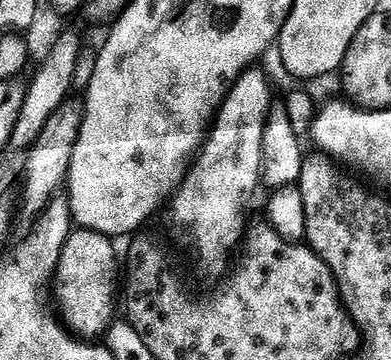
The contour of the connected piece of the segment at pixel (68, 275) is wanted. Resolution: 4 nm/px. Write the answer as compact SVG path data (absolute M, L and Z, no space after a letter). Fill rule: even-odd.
M76 228L61 251L53 280L53 301L62 324L80 339L102 338L116 320L115 245L104 233Z

